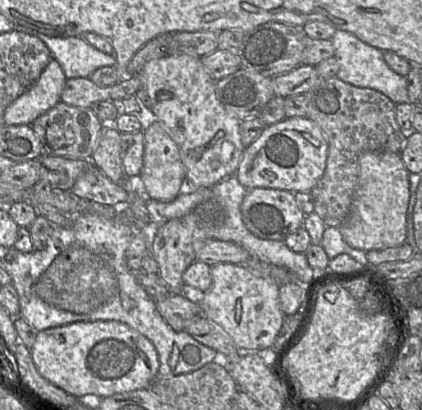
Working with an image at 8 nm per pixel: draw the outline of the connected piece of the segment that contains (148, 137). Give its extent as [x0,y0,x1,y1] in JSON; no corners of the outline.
[139,121,186,202]

